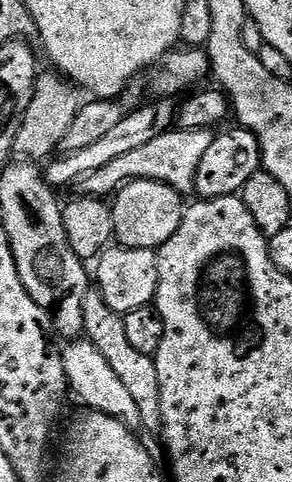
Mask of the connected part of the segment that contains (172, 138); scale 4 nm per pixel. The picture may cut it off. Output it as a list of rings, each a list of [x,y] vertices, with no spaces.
[[[164,129],[159,133],[161,135],[156,135],[145,143],[144,140],[137,142],[136,147],[130,149],[130,153],[114,157],[114,161],[102,165],[102,169],[94,169],[94,173],[82,180],[83,194],[108,197],[132,180],[145,179],[162,182],[183,197],[191,196],[196,190],[194,177],[198,173],[198,164],[202,162],[206,149],[210,149],[213,132],[208,129]]]

